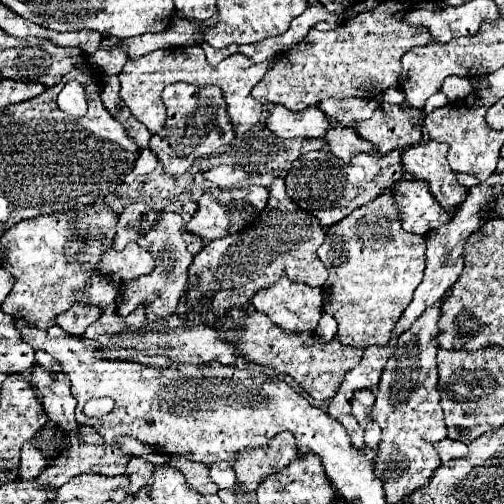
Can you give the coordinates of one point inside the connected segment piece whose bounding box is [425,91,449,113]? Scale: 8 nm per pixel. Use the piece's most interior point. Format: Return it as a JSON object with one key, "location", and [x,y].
{"location":[438,100]}

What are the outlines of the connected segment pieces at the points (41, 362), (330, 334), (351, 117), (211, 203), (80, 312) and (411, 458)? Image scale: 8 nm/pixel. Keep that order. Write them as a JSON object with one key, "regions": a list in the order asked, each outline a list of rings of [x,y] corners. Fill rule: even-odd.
{"regions":[[[[41,350],[36,351],[34,357],[35,364],[39,367],[47,369],[47,371],[51,373],[57,373],[61,371],[61,365],[59,362],[47,352]]],[[[327,313],[321,315],[321,319],[319,319],[319,327],[317,327],[317,333],[319,333],[325,341],[329,341],[329,339],[335,337],[335,333],[337,333],[337,321],[333,319],[333,315],[327,315]]],[[[325,99],[319,103],[319,107],[325,111],[325,115],[331,115],[335,121],[339,121],[345,127],[351,127],[355,121],[369,119],[373,111],[379,107],[375,99]]],[[[245,187],[245,189],[207,189],[201,199],[197,201],[199,209],[193,215],[193,219],[187,223],[187,231],[199,235],[201,239],[213,241],[213,239],[221,239],[229,233],[237,233],[239,229],[243,229],[247,223],[251,223],[265,207],[267,203],[267,189],[265,187]]],[[[75,303],[69,311],[59,313],[55,323],[71,335],[83,335],[85,329],[101,317],[101,309],[89,303]]],[[[439,303],[417,317],[417,321],[397,339],[393,355],[389,357],[377,385],[377,399],[371,417],[379,423],[383,435],[375,459],[375,471],[381,477],[385,497],[391,503],[401,503],[403,497],[429,483],[431,473],[441,463],[435,443],[447,437],[447,427],[437,391],[437,319]]]]}

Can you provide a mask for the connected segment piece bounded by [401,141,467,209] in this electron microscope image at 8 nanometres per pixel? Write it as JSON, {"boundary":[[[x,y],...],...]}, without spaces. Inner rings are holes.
{"boundary":[[[423,141],[409,145],[401,153],[401,163],[415,179],[429,183],[431,193],[445,209],[455,209],[465,201],[467,187],[457,183],[457,177],[447,163],[447,143]]]}

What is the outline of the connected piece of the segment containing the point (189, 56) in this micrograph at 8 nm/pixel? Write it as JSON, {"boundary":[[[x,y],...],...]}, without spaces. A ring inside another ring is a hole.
{"boundary":[[[199,45],[177,47],[177,49],[159,49],[159,51],[153,51],[149,55],[137,57],[137,59],[129,59],[125,63],[123,71],[117,75],[121,81],[119,95],[127,103],[131,113],[137,119],[141,119],[141,123],[145,123],[145,127],[151,131],[151,135],[155,135],[165,127],[165,119],[167,119],[165,105],[161,101],[161,91],[165,89],[165,85],[171,85],[177,81],[185,81],[191,85],[217,85],[223,91],[223,99],[227,103],[227,113],[229,113],[229,119],[233,125],[233,133],[237,137],[241,137],[261,117],[263,105],[251,97],[251,89],[271,69],[271,63],[273,63],[273,59],[257,65],[247,55],[233,53],[227,59],[223,59],[219,65],[209,65],[203,49]]]}

